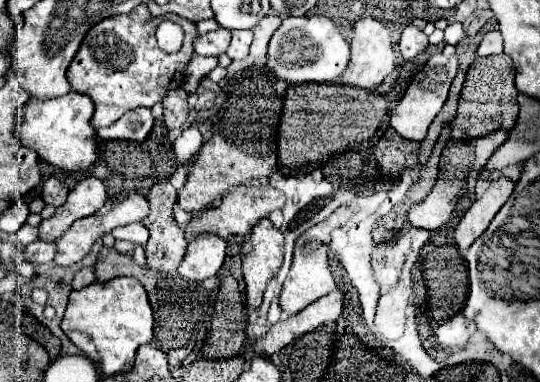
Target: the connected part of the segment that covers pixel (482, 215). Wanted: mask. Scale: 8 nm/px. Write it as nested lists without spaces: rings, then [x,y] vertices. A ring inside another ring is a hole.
[[[503,175],[497,181],[493,181],[491,187],[485,191],[485,195],[467,209],[467,213],[463,215],[463,219],[455,229],[455,243],[459,249],[467,249],[479,235],[483,235],[487,223],[491,223],[497,211],[505,205],[513,189],[515,189],[515,181]]]

